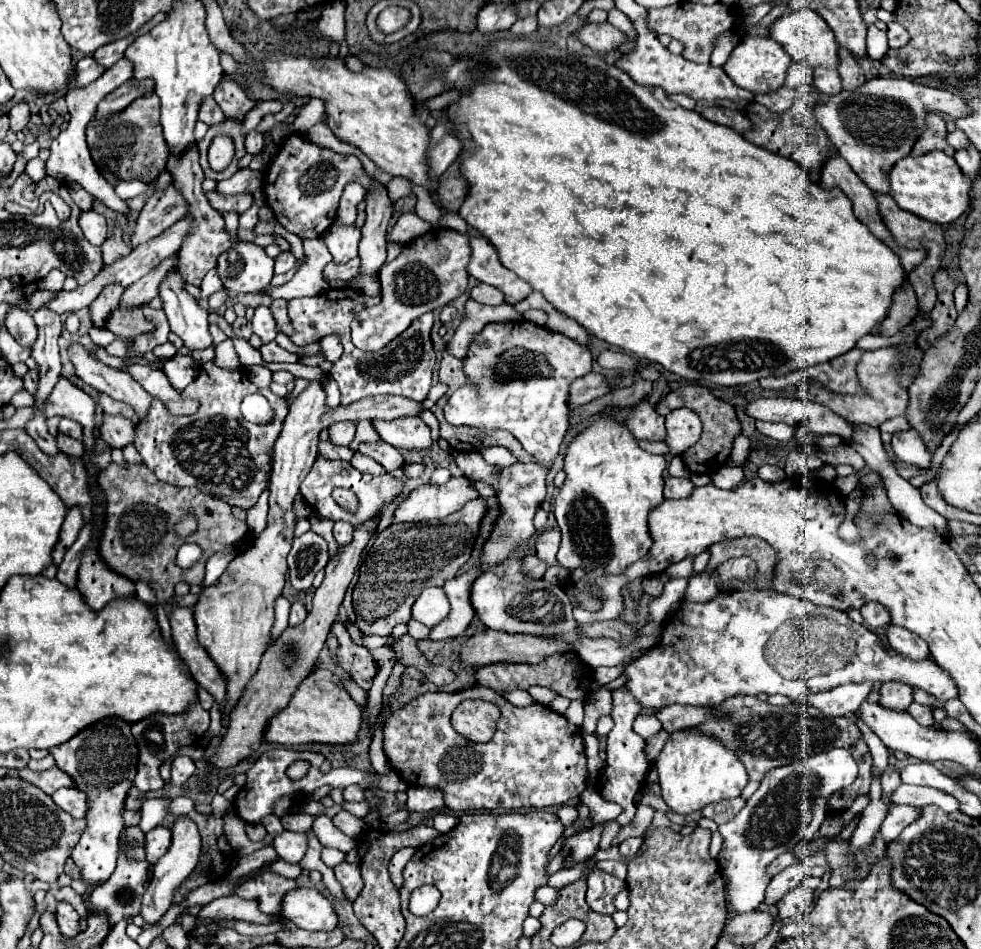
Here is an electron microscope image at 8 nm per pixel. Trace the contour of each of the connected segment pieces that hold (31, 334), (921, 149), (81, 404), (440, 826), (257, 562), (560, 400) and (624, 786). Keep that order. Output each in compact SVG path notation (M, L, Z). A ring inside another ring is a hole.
M17 307L11 309L7 313L5 327L13 335L13 339L25 349L31 349L33 343L37 341L37 327L33 323L33 317L23 309L17 309Z
M929 113L927 115L927 127L921 133L921 137L917 139L917 143L913 145L911 155L919 157L919 155L925 155L925 153L935 151L935 149L943 151L945 155L953 155L955 149L949 147L949 143L945 141L945 135L947 135L945 119L941 115L937 115L937 113Z
M61 377L51 391L51 399L47 399L47 419L51 417L67 417L83 427L83 447L85 453L93 453L95 449L95 401L91 395L75 387L71 381Z
M441 813L441 815L435 815L435 817L433 817L433 827L435 827L439 833L447 833L447 831L451 831L455 825L457 825L457 817L455 817L453 813Z
M311 381L309 387L289 405L289 415L283 423L283 431L275 443L275 451L273 451L273 469L271 469L271 479L269 479L269 519L267 519L267 527L263 529L263 533L253 541L253 545L245 551L239 553L229 567L225 569L225 573L221 575L221 579L217 579L211 587L203 587L199 601L193 607L193 617L195 617L195 625L197 625L197 637L199 643L207 649L207 653L211 655L211 659L219 665L219 669L227 675L229 683L227 683L227 709L225 715L229 715L231 707L235 707L235 699L239 699L239 691L245 687L245 683L251 679L251 675L255 675L261 655L265 653L265 647L269 643L269 633L273 627L273 607L275 607L275 599L281 595L283 585L285 585L285 573L287 573L287 563L285 557L291 549L293 543L293 531L297 525L297 515L293 513L293 501L299 495L299 487L303 483L303 479L307 477L307 473L311 471L315 459L317 459L317 443L319 443L319 431L327 429L329 425L337 423L337 421L361 421L361 419L397 419L397 417L419 417L423 411L423 405L417 405L415 401L409 401L405 397L395 397L395 395L377 395L371 399L363 399L363 403L351 403L351 407L327 407L325 405L325 391L321 387L319 381Z
M509 321L509 323L489 323L485 325L471 341L469 345L469 351L467 351L467 357L463 359L463 371L467 375L467 383L463 387L459 387L447 401L445 405L445 419L449 425L469 425L469 427L477 427L477 429L505 429L509 431L521 445L527 453L531 453L537 463L541 465L551 465L553 459L557 457L559 453L559 447L563 443L563 437L567 433L567 427L569 427L569 385L587 375L591 371L591 363L593 363L593 357L589 353L589 349L585 345L579 345L575 343L573 339L561 335L561 333L555 333L555 331L549 331L545 327L539 327L531 321ZM513 347L523 347L523 349L529 349L533 353L541 353L545 357L545 361L551 365L553 373L543 377L543 375L533 375L533 377L521 377L521 379L501 379L495 375L495 369L497 369L497 363L499 363L499 355L505 353L505 349L513 349Z
M625 687L613 689L611 695L613 695L611 717L615 721L615 727L607 735L607 769L601 775L599 791L601 791L603 799L613 801L613 803L623 807L623 813L617 817L617 821L621 825L629 825L635 817L635 811L637 811L633 797L645 785L645 777L647 777L647 771L651 767L647 761L647 755L645 755L645 739L633 731L633 717L637 717L641 713L643 705Z

